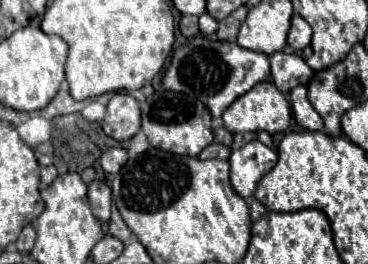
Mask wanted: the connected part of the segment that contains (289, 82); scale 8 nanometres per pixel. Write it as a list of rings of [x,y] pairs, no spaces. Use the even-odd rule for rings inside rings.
[[[282,51],[270,55],[270,71],[274,85],[278,85],[282,93],[292,91],[296,85],[308,83],[314,73],[300,55],[286,55]]]

